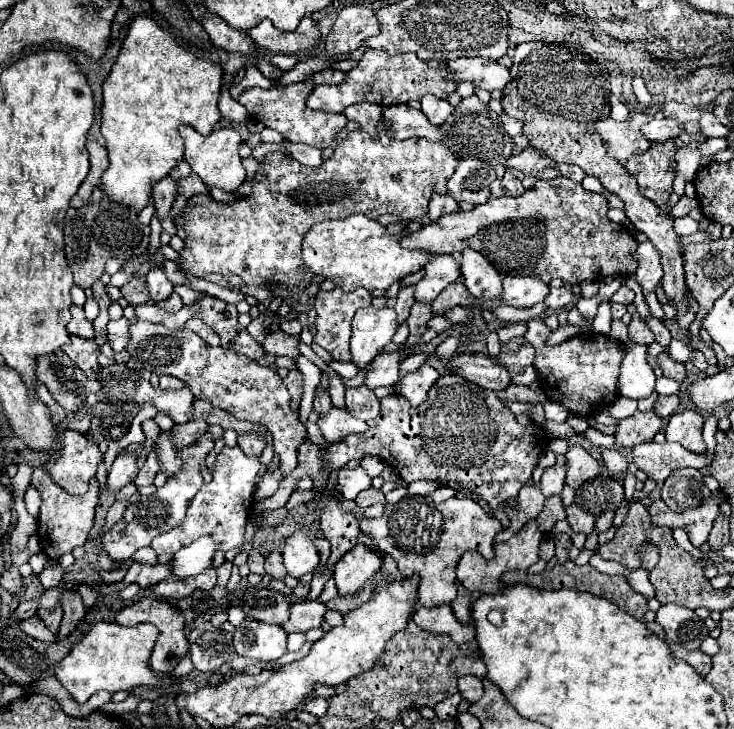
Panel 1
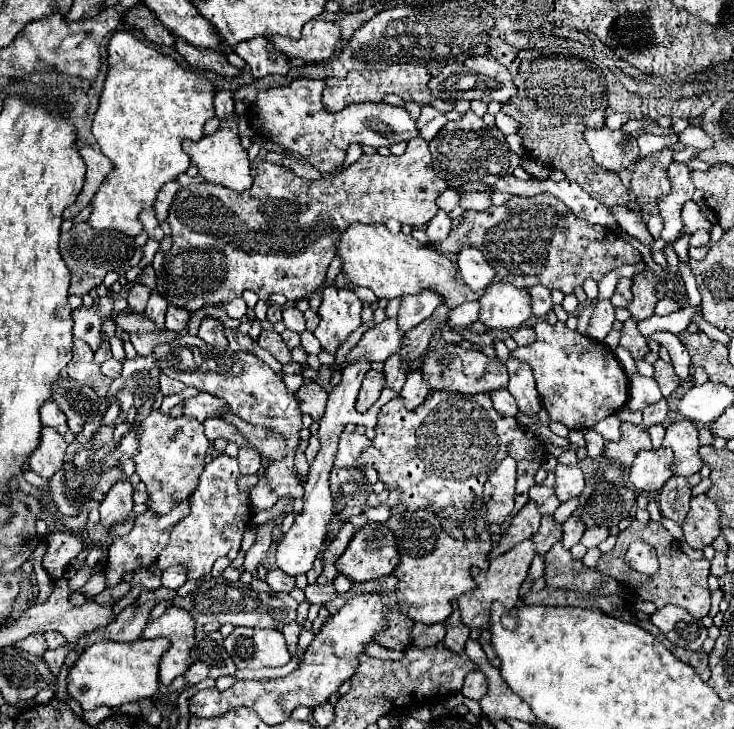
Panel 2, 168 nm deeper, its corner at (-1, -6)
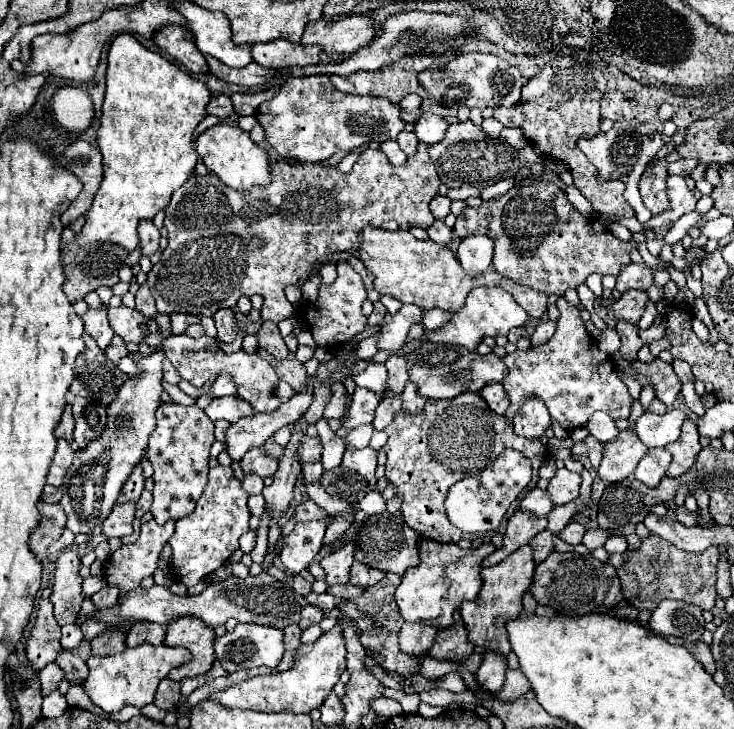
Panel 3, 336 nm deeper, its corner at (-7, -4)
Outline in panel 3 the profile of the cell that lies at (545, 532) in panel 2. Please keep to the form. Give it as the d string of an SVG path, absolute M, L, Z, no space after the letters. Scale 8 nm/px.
M541 531L539 535L535 535L531 539L531 547L533 547L533 561L541 563L543 559L547 559L547 555L553 551L553 533L551 531Z

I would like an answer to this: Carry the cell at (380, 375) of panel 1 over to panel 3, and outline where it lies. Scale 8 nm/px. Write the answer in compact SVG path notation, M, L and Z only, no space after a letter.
M357 387L353 393L353 401L349 407L349 415L343 419L345 429L355 429L363 423L371 423L375 417L375 407L379 405L379 397L363 387Z

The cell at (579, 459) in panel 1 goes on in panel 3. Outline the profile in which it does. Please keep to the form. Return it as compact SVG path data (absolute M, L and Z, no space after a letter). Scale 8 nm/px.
M563 467L557 469L557 475L549 481L547 493L551 495L553 505L565 505L579 495L579 485L581 485L581 475Z

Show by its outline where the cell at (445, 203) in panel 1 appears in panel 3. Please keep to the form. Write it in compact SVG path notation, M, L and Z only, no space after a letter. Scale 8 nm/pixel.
M437 219L431 227L427 227L427 235L439 245L447 245L451 241L451 229L441 219Z

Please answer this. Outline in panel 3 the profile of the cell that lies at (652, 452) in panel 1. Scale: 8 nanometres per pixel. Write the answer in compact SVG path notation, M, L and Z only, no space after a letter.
M663 447L649 449L647 455L639 461L639 465L635 469L635 477L649 487L657 487L661 477L665 475L669 463L671 463L671 453L667 449L663 449Z

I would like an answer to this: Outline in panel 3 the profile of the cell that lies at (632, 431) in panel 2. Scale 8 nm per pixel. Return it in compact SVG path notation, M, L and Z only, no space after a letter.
M625 429L619 433L619 437L615 437L615 441L605 443L603 461L597 469L597 475L607 483L621 481L635 471L637 461L645 453L647 447L639 441L639 437L633 431Z

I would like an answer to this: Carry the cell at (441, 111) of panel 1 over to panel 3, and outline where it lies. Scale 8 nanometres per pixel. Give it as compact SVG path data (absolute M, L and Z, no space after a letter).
M425 111L419 121L415 123L415 129L413 133L417 135L417 139L425 145L433 145L433 143L439 143L447 131L447 121L439 115L433 115L431 111Z

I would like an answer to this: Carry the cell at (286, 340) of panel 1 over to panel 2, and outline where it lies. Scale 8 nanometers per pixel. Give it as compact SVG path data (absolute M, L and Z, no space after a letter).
M263 331L261 337L257 339L257 343L259 343L259 347L267 349L269 353L273 353L279 363L293 363L291 351L287 349L287 345L285 345L285 341L283 341L283 337L279 333L275 333L275 331Z

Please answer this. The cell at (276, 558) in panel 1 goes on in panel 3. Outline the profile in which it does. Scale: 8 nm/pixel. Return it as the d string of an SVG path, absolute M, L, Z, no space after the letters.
M295 575L295 577L293 577L293 591L295 591L297 595L301 595L301 597L307 597L307 595L311 593L311 583L305 581L301 575Z

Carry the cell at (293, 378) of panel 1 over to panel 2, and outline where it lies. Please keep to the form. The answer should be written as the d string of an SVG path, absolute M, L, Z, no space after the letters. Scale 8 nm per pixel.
M309 381L305 385L299 387L299 391L295 391L295 395L299 397L299 409L301 413L309 413L315 421L321 419L321 415L325 413L325 403L327 403L327 391Z

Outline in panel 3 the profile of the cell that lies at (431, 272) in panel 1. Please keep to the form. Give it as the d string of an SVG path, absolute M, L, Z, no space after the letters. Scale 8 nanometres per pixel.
M403 305L393 313L391 319L379 327L379 351L399 351L407 341L409 327L421 323L421 315L423 309L417 305Z

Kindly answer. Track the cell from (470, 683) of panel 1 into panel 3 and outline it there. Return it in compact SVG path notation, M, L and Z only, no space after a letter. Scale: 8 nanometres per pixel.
M487 651L483 653L483 665L477 671L477 681L479 685L483 685L487 691L497 693L503 683L505 683L505 673L507 673L507 661L503 655L495 653L495 651Z

